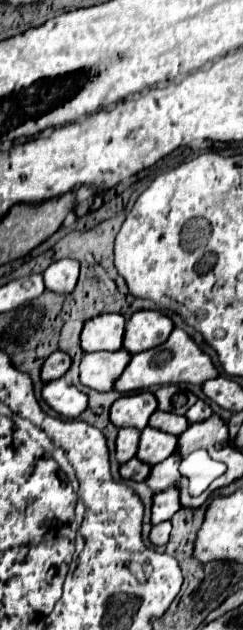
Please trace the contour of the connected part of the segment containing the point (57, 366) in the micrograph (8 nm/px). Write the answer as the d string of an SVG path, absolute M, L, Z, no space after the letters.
M53 352L45 362L43 362L43 368L41 368L41 380L43 382L51 382L51 380L57 380L61 378L71 366L71 358L63 352Z

